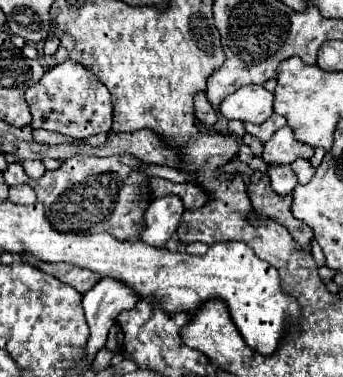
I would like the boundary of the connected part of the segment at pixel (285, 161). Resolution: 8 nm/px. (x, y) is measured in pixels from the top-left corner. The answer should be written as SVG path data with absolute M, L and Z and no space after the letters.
M282 127L278 129L268 143L264 143L264 155L262 159L266 163L276 165L290 165L294 159L310 159L314 155L314 149L308 145L300 145L300 141L294 139L292 129Z

